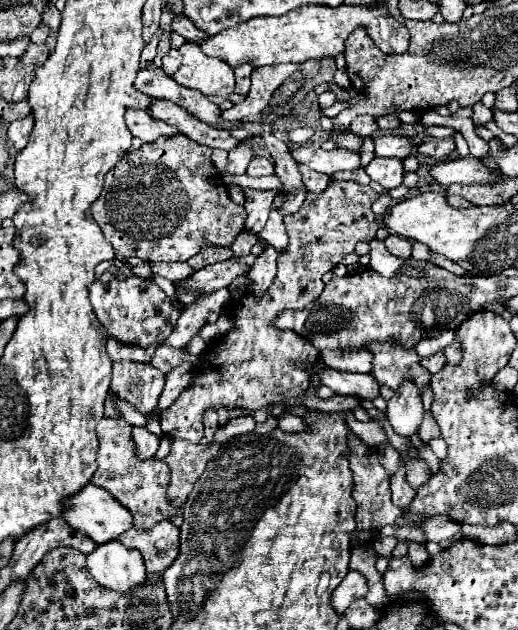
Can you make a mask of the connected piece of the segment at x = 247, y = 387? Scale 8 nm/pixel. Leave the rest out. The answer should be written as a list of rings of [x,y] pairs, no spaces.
[[[329,182],[329,186],[321,194],[307,192],[307,198],[301,204],[299,212],[295,212],[293,216],[283,216],[289,244],[283,252],[279,252],[279,270],[273,284],[265,290],[265,296],[261,296],[261,300],[249,300],[249,296],[233,296],[233,300],[229,300],[225,312],[233,320],[233,328],[207,346],[207,352],[201,354],[201,362],[193,372],[191,386],[185,388],[165,412],[161,412],[163,434],[171,434],[173,438],[183,438],[189,442],[199,442],[203,438],[203,416],[207,408],[219,410],[225,406],[227,410],[243,408],[255,412],[267,404],[281,402],[283,398],[295,398],[307,390],[309,374],[305,372],[305,368],[301,368],[301,360],[317,360],[319,350],[313,348],[313,344],[309,344],[309,340],[305,340],[303,336],[297,336],[297,332],[273,328],[273,320],[277,320],[283,310],[305,308],[309,302],[317,300],[325,286],[321,276],[341,264],[343,258],[355,250],[357,242],[369,242],[375,238],[375,232],[379,228],[377,218],[371,212],[371,204],[375,200],[377,192],[371,186],[361,186],[355,182]]]

